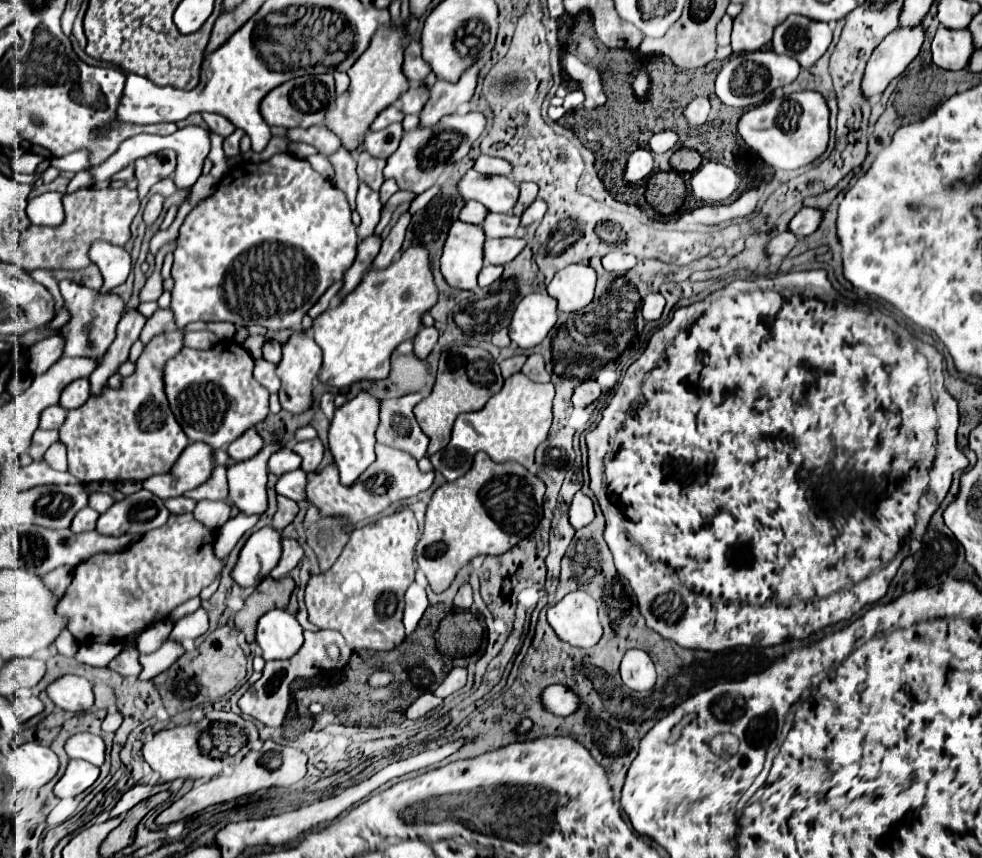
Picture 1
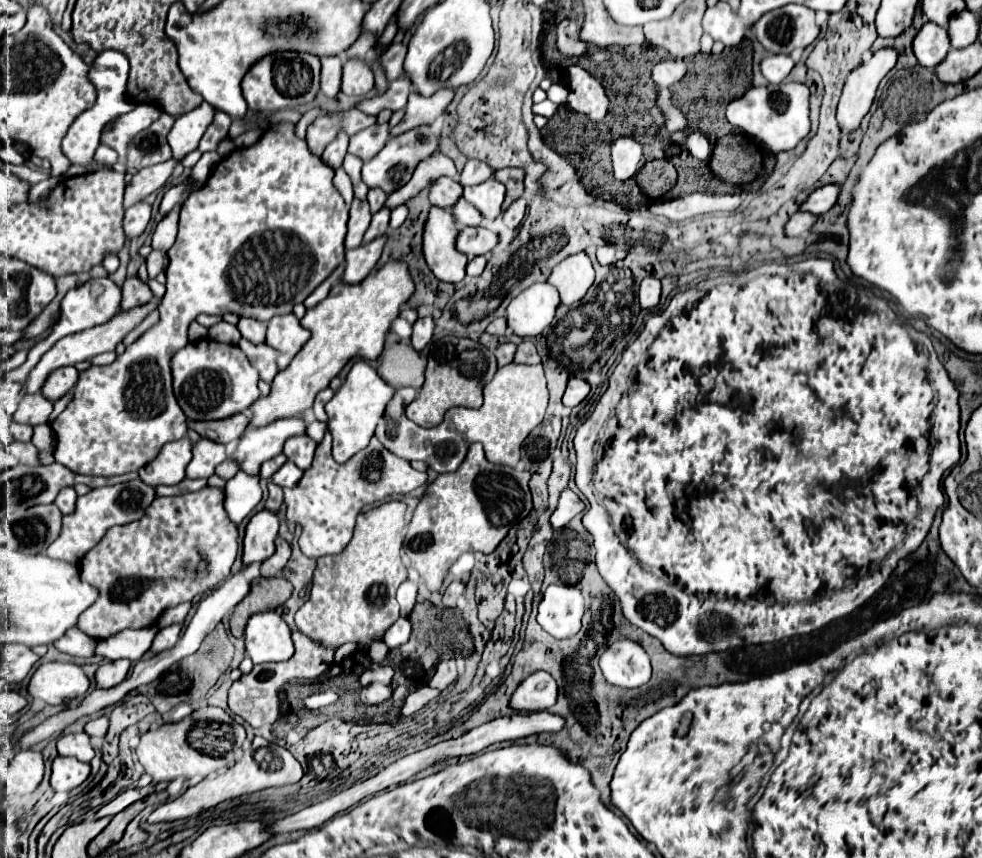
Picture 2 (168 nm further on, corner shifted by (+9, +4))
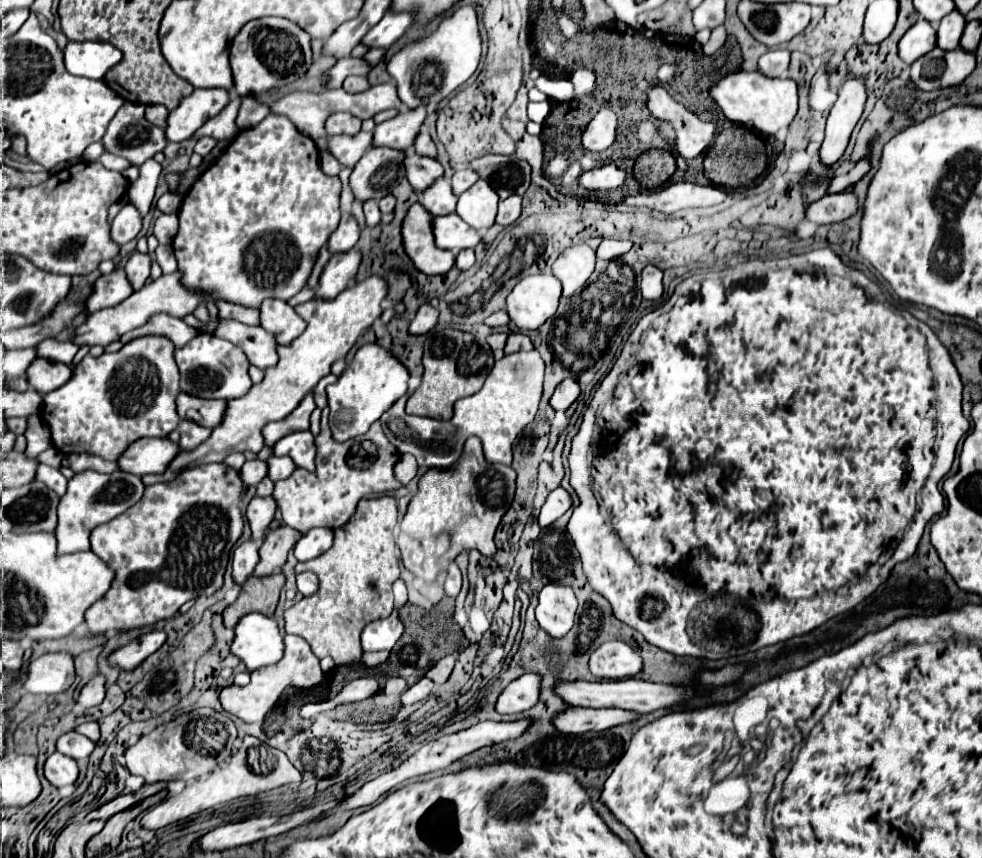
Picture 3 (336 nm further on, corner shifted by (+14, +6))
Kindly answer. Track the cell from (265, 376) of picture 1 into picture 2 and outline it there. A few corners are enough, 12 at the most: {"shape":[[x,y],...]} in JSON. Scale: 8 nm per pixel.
{"shape":[[247,339],[239,347],[265,383],[277,375],[277,351],[253,345]]}

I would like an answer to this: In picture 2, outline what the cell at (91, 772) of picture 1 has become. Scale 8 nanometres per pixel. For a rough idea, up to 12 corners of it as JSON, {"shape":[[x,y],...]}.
{"shape":[[55,757],[51,787],[71,791],[91,773],[89,763]]}

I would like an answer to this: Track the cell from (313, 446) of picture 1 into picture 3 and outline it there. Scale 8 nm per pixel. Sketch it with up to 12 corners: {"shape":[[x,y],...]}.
{"shape":[[290,433],[274,445],[296,467],[314,471],[314,435]]}

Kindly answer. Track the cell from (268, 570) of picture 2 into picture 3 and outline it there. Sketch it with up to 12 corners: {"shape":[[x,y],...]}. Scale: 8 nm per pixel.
{"shape":[[288,525],[270,529],[260,547],[256,577],[282,569],[302,537]]}

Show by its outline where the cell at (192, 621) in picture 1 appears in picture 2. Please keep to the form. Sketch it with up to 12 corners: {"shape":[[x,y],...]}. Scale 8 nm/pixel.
{"shape":[[181,623],[161,629],[151,651],[161,653],[179,639]]}

